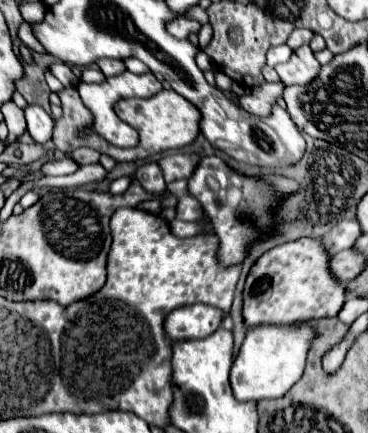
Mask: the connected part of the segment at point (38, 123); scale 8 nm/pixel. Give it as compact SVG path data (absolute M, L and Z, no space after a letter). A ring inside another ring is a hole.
M28 104L24 108L26 114L26 122L28 122L28 132L34 138L34 142L48 142L52 138L52 128L54 128L54 120L52 116L40 106L40 104Z

